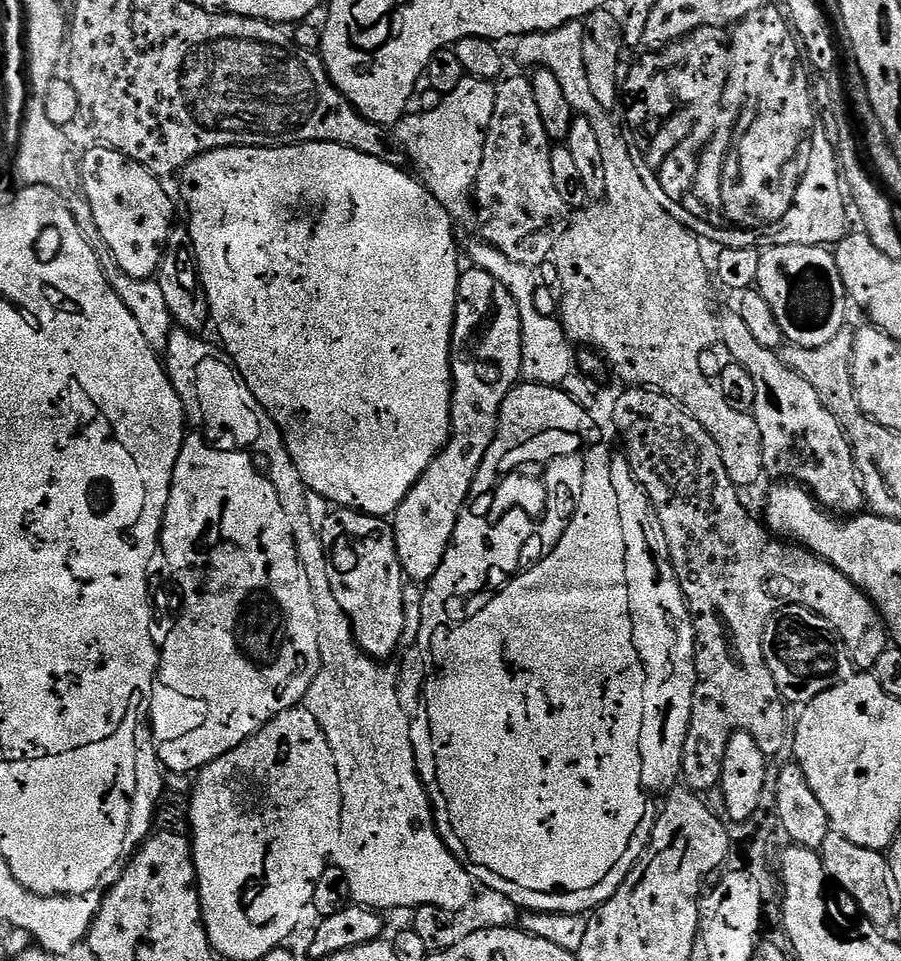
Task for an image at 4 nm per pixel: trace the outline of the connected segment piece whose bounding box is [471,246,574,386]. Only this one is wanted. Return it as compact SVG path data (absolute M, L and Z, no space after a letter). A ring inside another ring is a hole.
M480 246L473 254L471 263L477 268L484 268L502 285L509 296L512 296L520 310L522 318L522 376L525 381L533 384L550 384L560 386L574 372L573 341L564 330L563 323L555 315L543 316L536 309L536 280L533 269L524 264L506 258L498 249L491 246ZM573 364L573 368L572 368Z

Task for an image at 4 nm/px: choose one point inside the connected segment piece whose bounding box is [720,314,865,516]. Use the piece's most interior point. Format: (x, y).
(803, 442)

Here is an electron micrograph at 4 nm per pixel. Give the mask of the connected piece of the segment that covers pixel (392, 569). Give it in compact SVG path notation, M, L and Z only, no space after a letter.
M355 508L337 511L336 521L323 533L322 539L326 555L330 561L330 590L334 590L334 598L338 598L338 606L348 615L352 623L355 642L361 650L373 660L387 661L387 656L396 652L405 639L406 610L403 606L403 592L406 577L396 545L395 527L387 519L358 512Z

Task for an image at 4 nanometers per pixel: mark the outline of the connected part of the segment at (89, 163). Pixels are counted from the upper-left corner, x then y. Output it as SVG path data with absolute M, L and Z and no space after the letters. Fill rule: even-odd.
M95 146L88 153L83 153L80 160L80 177L86 198L90 202L90 210L94 214L94 223L98 226L100 236L110 246L118 266L130 278L146 280L157 275L160 260L164 257L164 245L168 235L172 233L172 200L163 188L161 177L154 175L146 166L134 162L126 154L107 146Z

